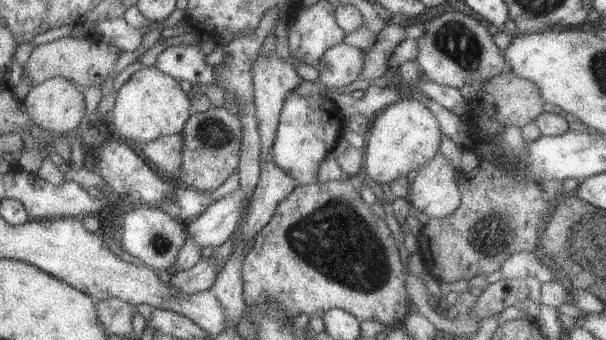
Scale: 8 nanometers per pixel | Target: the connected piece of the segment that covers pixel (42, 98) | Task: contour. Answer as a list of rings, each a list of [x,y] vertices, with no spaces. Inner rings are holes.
[[[59,77],[44,80],[31,87],[22,102],[30,120],[45,134],[53,136],[64,136],[69,130],[76,129],[85,110],[81,91],[74,83]]]

